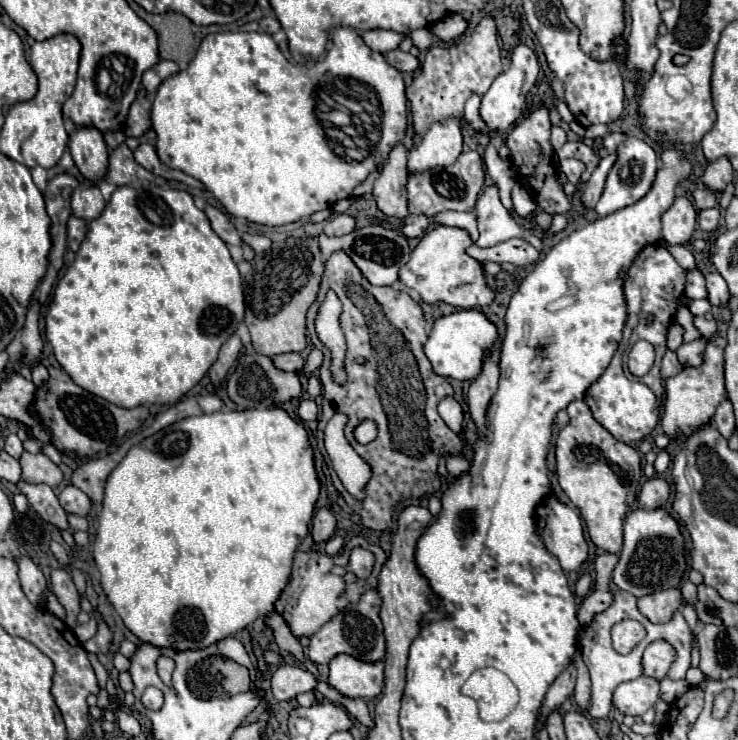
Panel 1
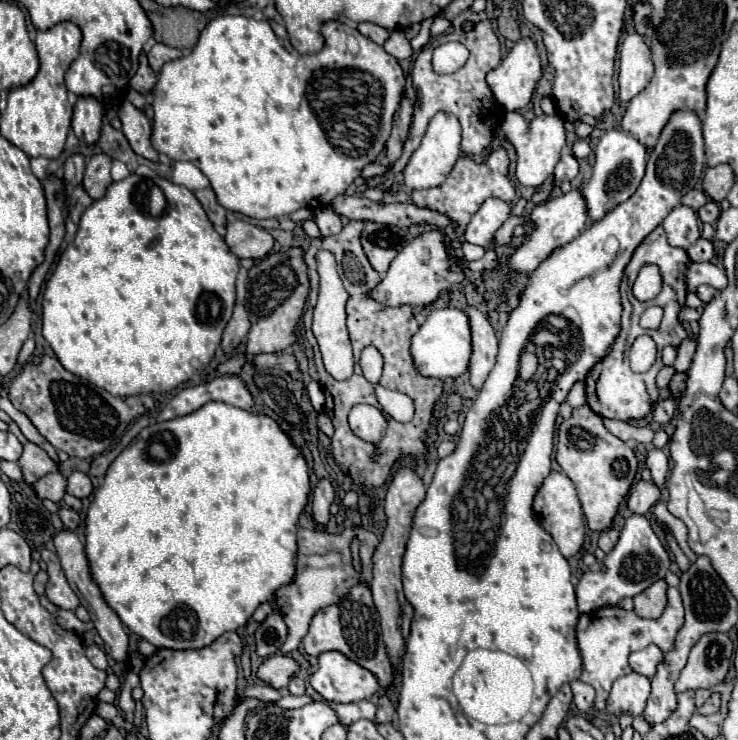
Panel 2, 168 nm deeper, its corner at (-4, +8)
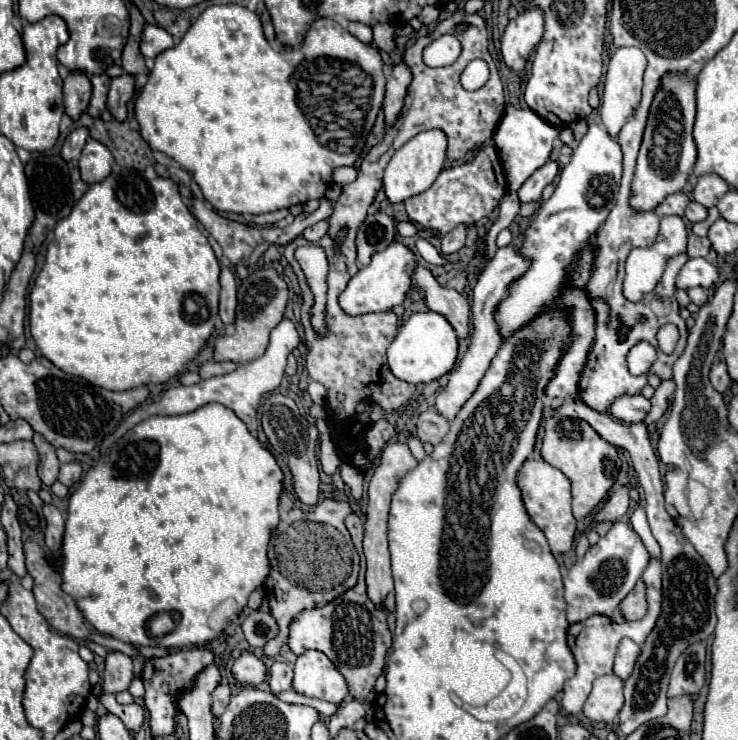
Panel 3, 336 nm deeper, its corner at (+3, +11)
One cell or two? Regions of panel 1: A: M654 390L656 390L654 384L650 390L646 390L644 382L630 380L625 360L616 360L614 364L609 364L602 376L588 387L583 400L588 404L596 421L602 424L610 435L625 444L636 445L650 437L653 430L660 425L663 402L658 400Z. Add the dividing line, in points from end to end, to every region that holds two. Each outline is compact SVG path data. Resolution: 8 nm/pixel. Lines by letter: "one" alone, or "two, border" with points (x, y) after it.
A: one

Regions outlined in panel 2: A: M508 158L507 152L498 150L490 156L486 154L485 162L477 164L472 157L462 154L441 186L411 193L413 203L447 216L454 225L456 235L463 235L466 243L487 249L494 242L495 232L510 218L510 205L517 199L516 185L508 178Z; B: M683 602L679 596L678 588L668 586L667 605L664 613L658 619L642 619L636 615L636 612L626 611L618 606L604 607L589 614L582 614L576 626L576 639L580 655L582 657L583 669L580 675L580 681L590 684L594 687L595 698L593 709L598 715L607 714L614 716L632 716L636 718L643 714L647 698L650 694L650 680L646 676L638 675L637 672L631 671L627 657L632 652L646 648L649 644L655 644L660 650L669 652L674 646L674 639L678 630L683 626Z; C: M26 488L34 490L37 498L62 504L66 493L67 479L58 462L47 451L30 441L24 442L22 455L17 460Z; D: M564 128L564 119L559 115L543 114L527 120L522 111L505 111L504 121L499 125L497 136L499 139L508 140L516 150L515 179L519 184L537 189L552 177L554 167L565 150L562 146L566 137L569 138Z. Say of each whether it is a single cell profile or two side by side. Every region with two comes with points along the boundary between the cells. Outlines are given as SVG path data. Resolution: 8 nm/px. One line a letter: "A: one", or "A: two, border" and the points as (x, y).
A: two, border (510, 204), (502, 199), (489, 197), (471, 216), (463, 234)
B: two, border (631, 671), (618, 677), (611, 684), (604, 704), (605, 711)
C: two, border (58, 468), (46, 473), (29, 487)
D: one

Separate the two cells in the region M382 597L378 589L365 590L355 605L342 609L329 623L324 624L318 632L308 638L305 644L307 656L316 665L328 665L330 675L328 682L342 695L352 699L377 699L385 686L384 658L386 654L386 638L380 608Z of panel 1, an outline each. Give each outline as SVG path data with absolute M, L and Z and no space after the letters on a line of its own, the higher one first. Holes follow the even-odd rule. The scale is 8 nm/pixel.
M378 589L365 590L355 605L349 605L342 609L329 623L324 624L322 628L318 629L318 632L308 638L307 642L310 644L306 643L305 648L309 660L316 665L328 665L339 654L350 654L364 662L376 662L384 659L386 638L380 618L381 605L382 597L380 597Z
M339 654L329 662L329 670L327 684L352 699L377 699L385 686L383 659L364 662L350 654Z

